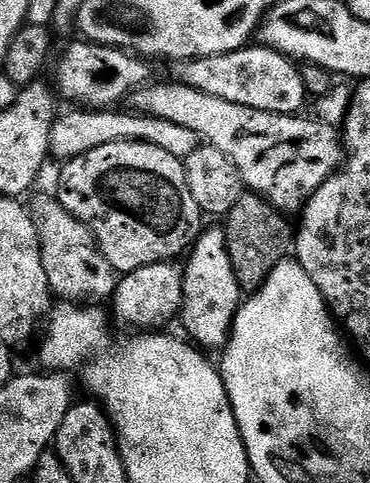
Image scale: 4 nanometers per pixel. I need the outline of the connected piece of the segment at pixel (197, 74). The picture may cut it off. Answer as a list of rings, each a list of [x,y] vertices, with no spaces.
[[[246,46],[231,54],[215,54],[198,60],[178,60],[172,65],[172,79],[178,84],[186,84],[195,90],[203,90],[203,94],[215,94],[215,98],[224,98],[227,102],[235,102],[239,106],[251,106],[251,110],[263,110],[284,116],[300,113],[305,100],[307,101],[301,68],[290,57],[284,56],[273,48],[253,47]]]

